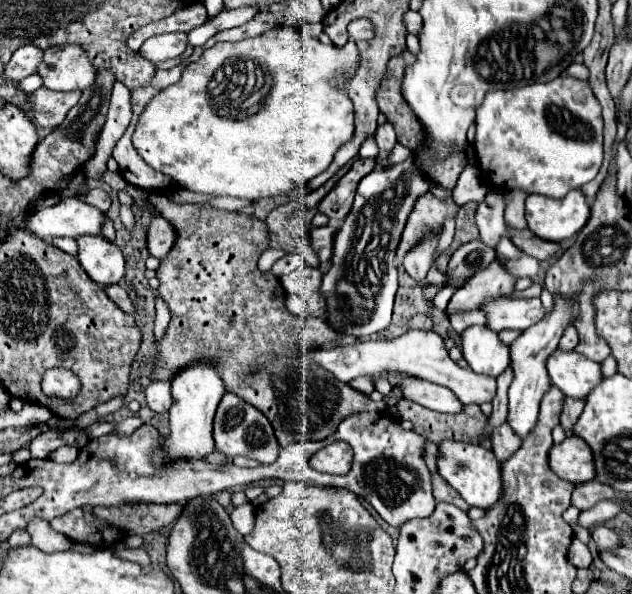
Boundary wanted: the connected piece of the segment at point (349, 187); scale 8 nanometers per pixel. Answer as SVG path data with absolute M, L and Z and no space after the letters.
M359 158L353 162L351 170L335 184L335 188L321 200L319 212L331 220L343 220L353 206L357 184L375 168L375 158Z

